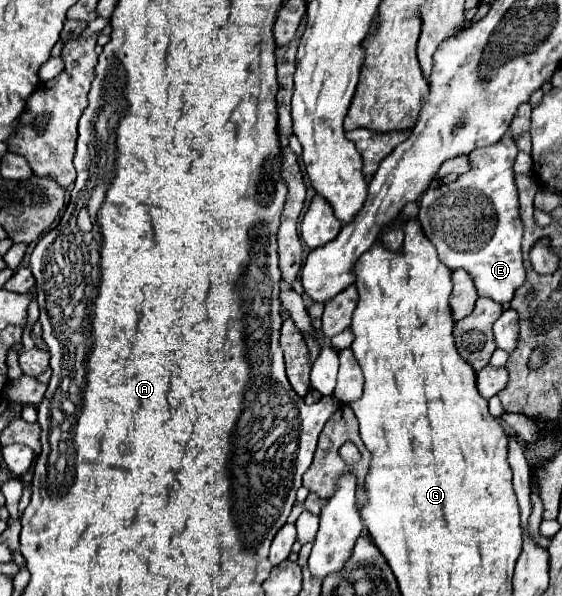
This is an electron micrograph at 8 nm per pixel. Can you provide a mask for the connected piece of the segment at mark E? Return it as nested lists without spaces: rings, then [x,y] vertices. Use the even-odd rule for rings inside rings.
[[[511,131],[495,145],[471,151],[471,169],[453,183],[429,187],[419,199],[417,215],[423,235],[437,247],[439,261],[453,271],[465,269],[471,275],[479,297],[491,297],[497,303],[511,301],[525,277],[521,259],[523,223],[519,217],[519,197],[513,173],[515,157],[517,147]],[[487,217],[493,225],[491,233],[487,233]]]

